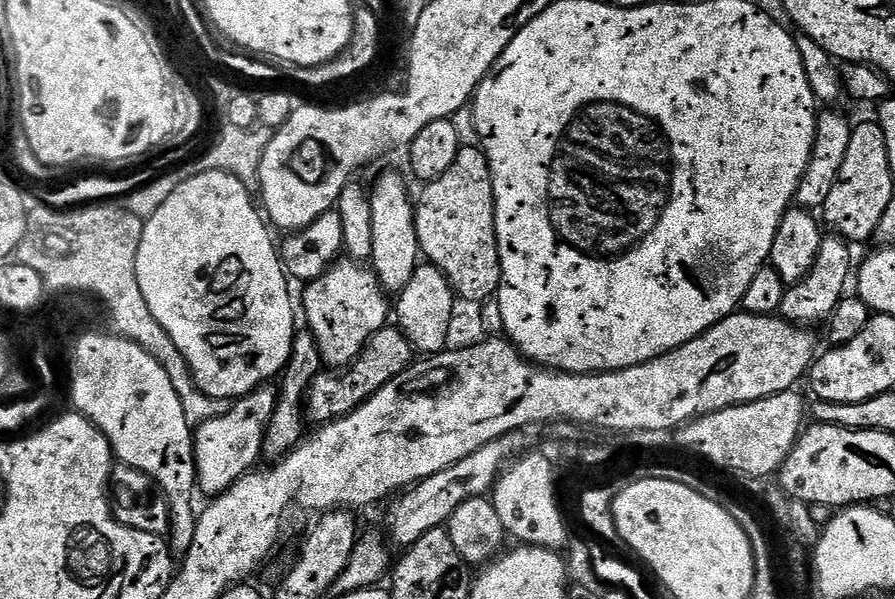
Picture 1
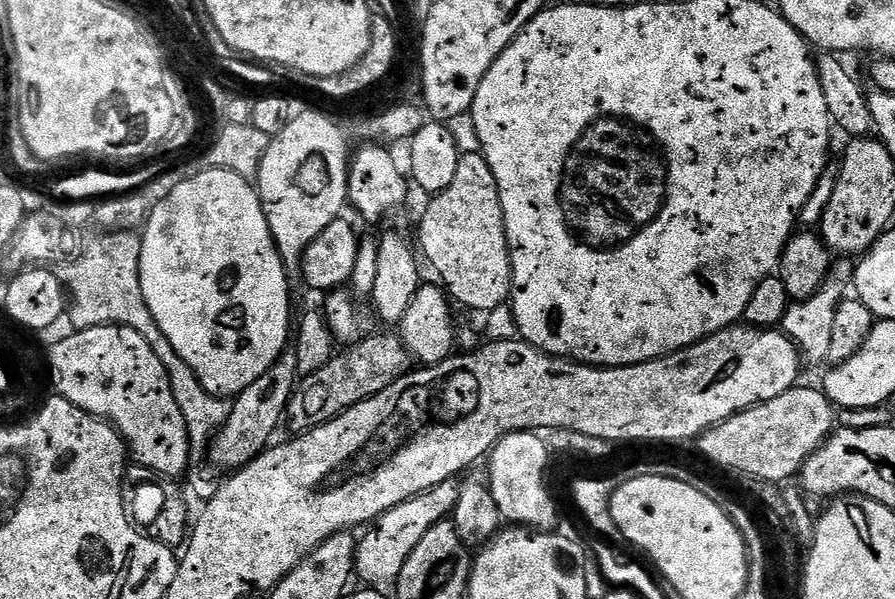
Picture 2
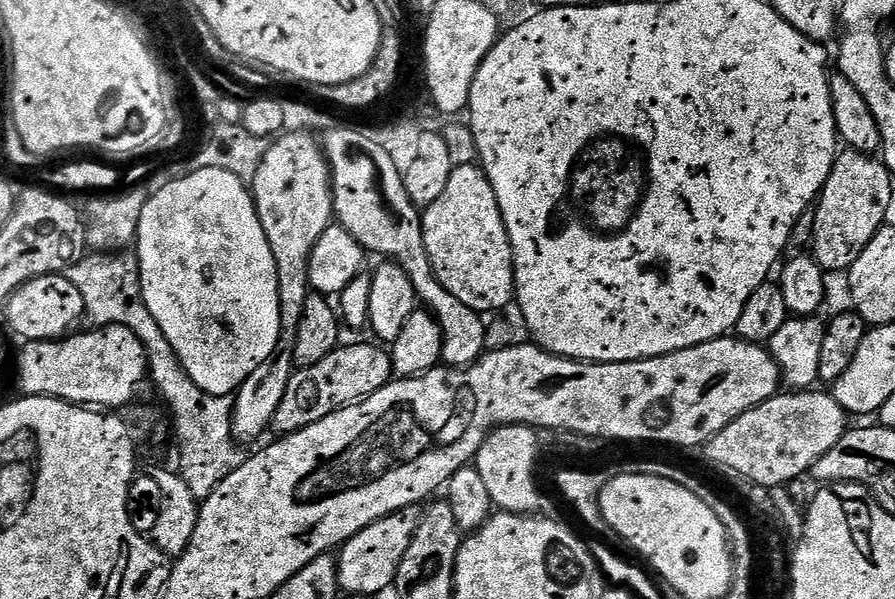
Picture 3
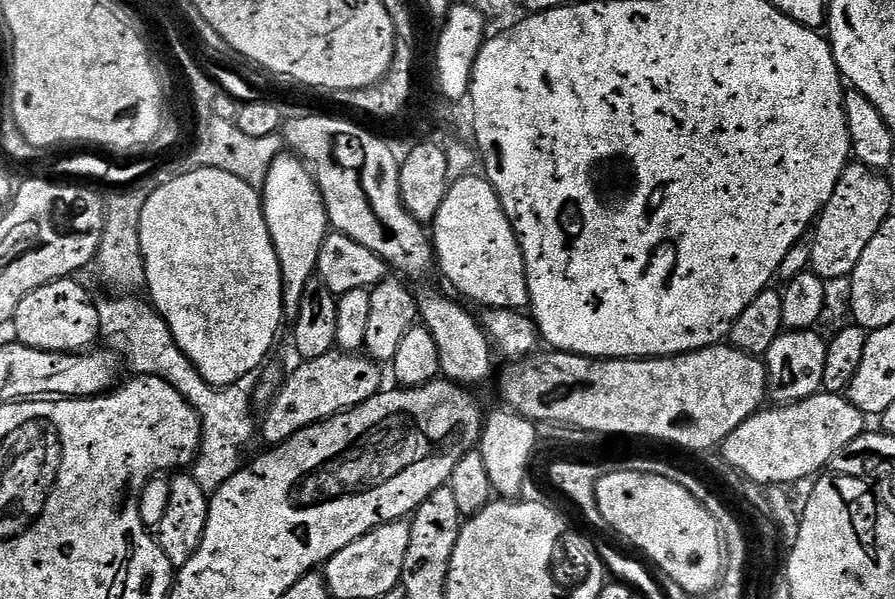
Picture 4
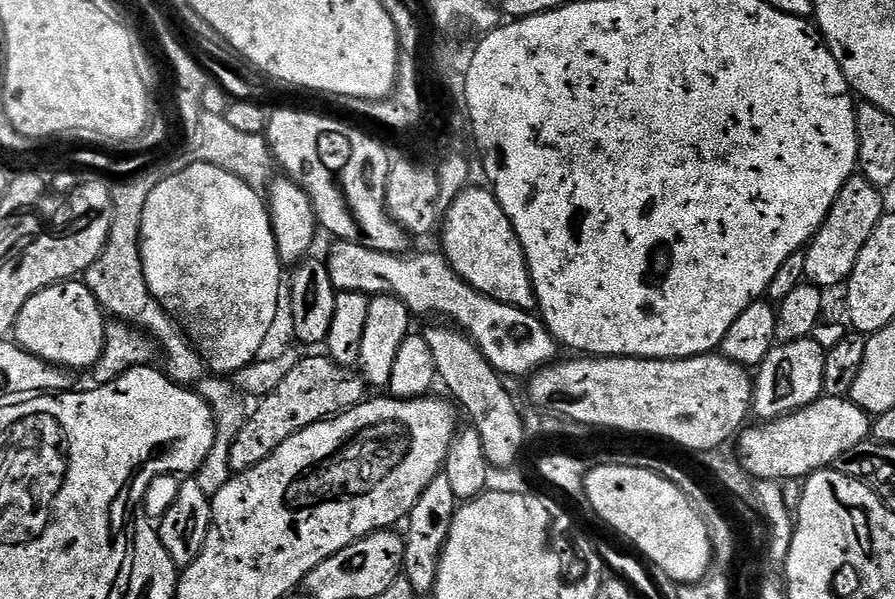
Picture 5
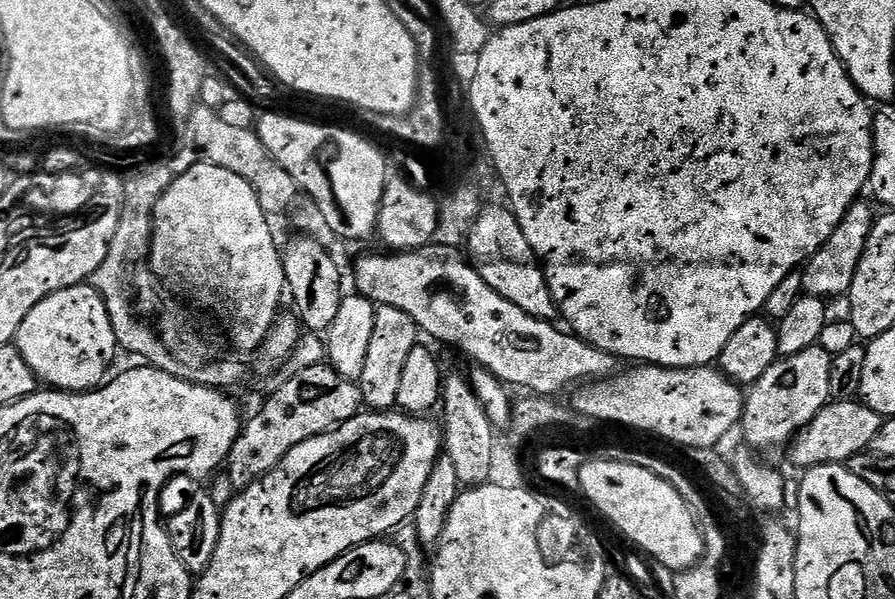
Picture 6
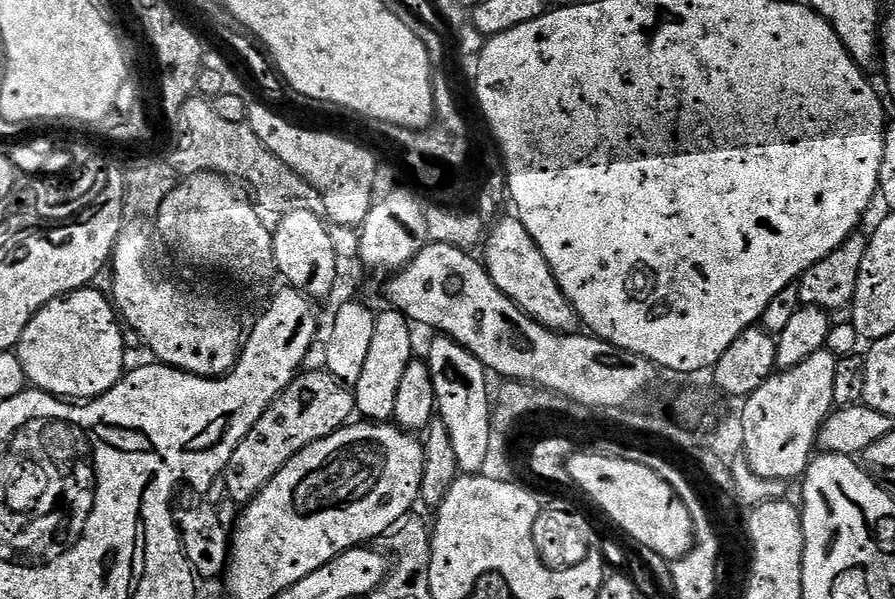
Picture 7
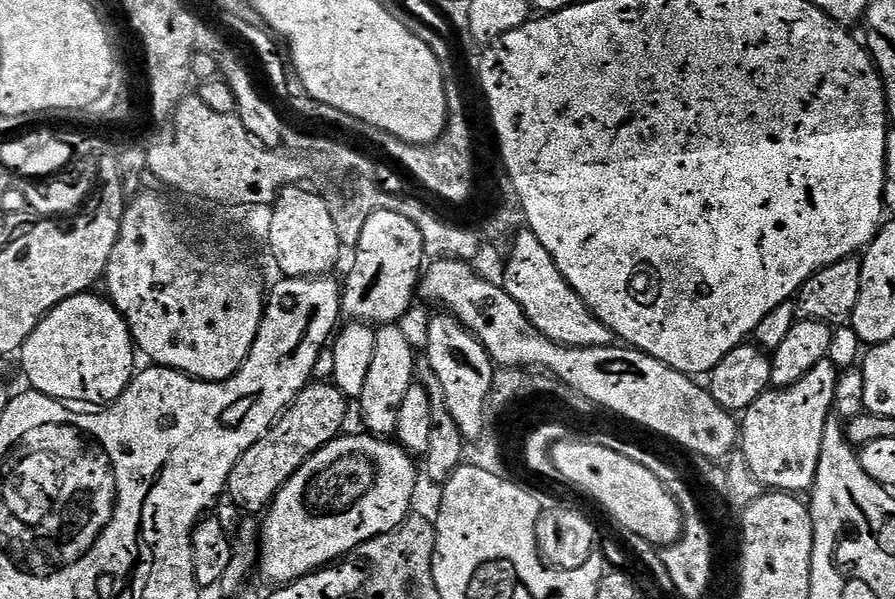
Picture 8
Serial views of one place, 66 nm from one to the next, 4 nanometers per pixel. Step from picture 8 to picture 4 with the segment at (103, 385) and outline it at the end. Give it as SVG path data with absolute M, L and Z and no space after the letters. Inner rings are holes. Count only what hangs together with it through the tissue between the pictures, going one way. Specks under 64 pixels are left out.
M65 278L55 280L22 298L18 302L18 310L13 314L10 321L10 328L16 331L15 339L28 348L34 350L46 350L47 352L83 352L91 349L96 336L101 335L100 319L96 309L97 301L79 284L79 279Z

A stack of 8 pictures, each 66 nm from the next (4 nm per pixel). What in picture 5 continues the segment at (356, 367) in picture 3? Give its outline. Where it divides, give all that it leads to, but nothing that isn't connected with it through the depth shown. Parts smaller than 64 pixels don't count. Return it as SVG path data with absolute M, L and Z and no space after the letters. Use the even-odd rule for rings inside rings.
M327 354L305 355L277 388L256 404L257 408L249 415L238 438L234 438L234 446L230 450L233 473L239 474L258 466L258 462L270 458L270 454L274 454L274 450L278 450L278 446L282 446L286 438L298 434L319 420L331 420L333 416L361 403L366 396L364 388L366 389L366 381L359 371L343 368Z

